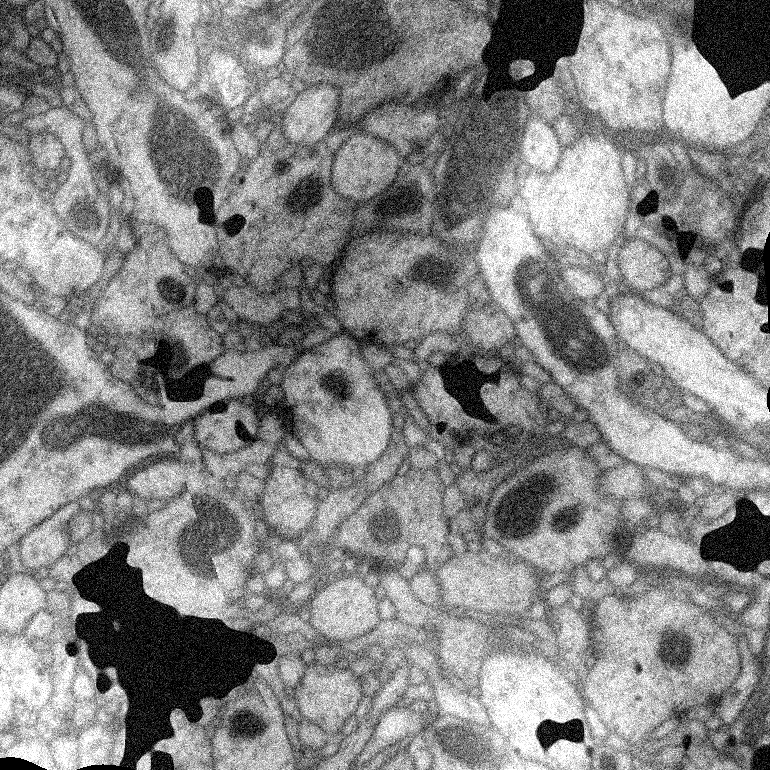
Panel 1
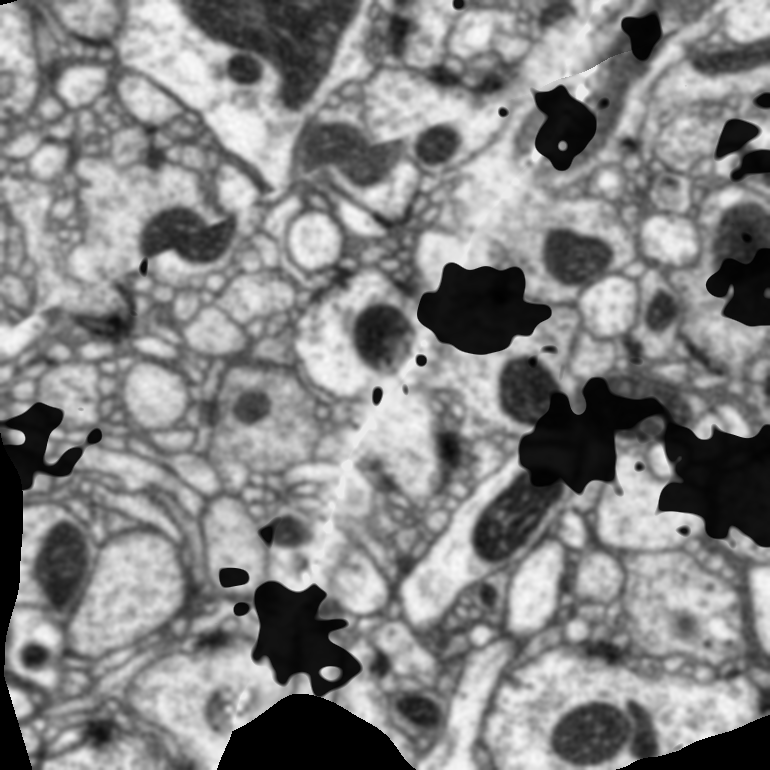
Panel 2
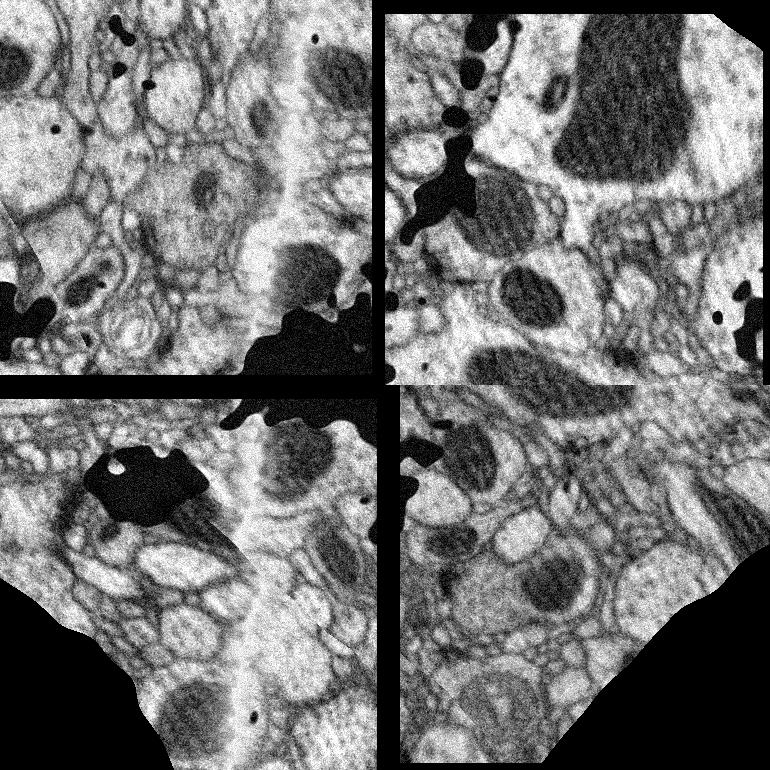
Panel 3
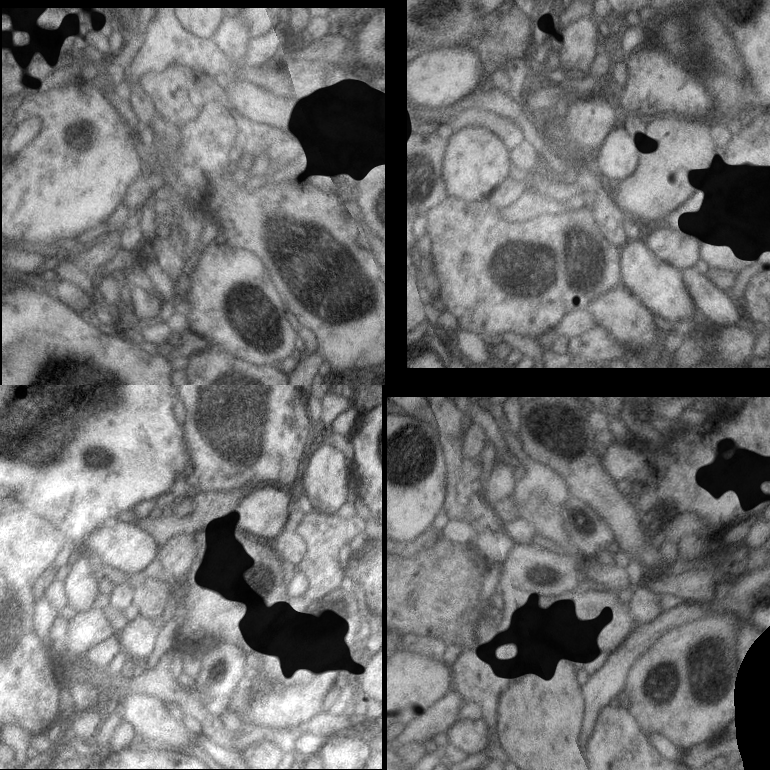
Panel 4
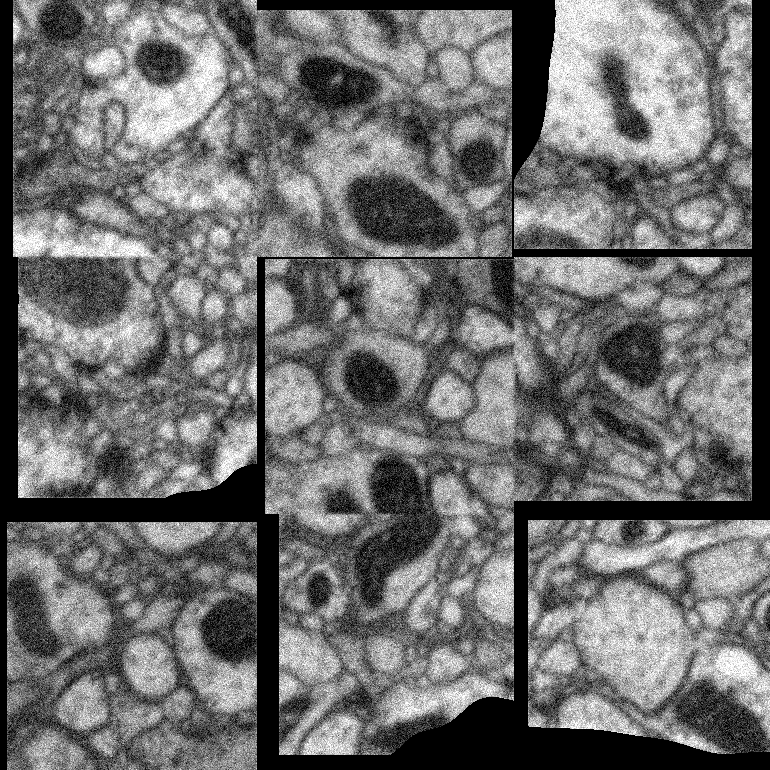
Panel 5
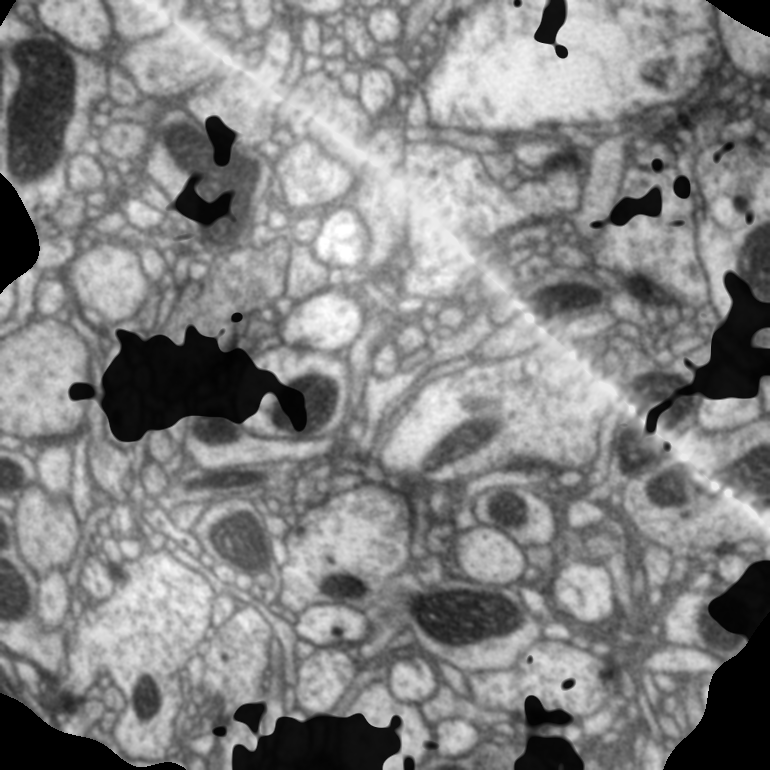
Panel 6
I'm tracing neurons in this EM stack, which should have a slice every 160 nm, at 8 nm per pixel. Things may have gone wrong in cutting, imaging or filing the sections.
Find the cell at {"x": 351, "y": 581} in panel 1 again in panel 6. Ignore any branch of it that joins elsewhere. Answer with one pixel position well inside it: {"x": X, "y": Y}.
{"x": 109, "y": 278}

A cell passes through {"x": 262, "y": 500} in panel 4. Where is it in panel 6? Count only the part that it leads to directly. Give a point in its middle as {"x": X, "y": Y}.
{"x": 339, "y": 240}

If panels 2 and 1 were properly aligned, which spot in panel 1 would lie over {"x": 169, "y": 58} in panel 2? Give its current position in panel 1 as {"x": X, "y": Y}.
{"x": 23, "y": 504}

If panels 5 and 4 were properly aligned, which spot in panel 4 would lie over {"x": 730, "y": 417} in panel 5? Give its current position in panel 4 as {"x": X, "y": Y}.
{"x": 674, "y": 487}

